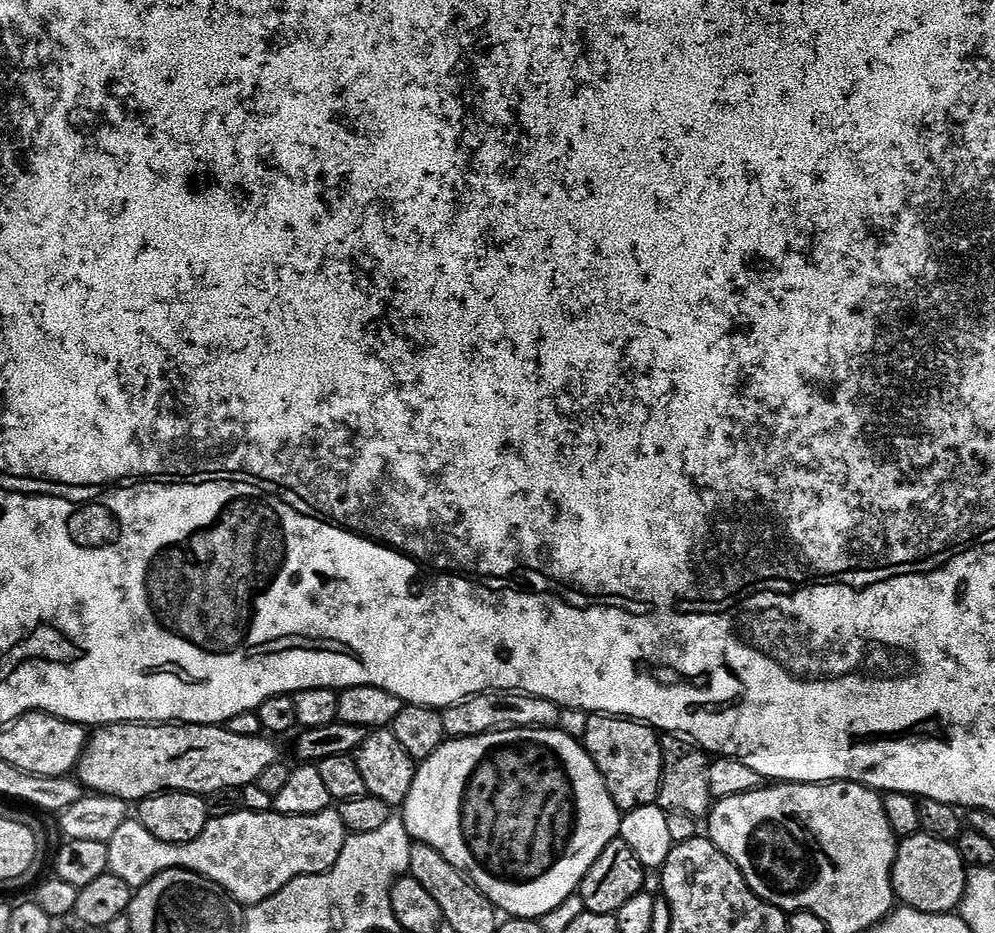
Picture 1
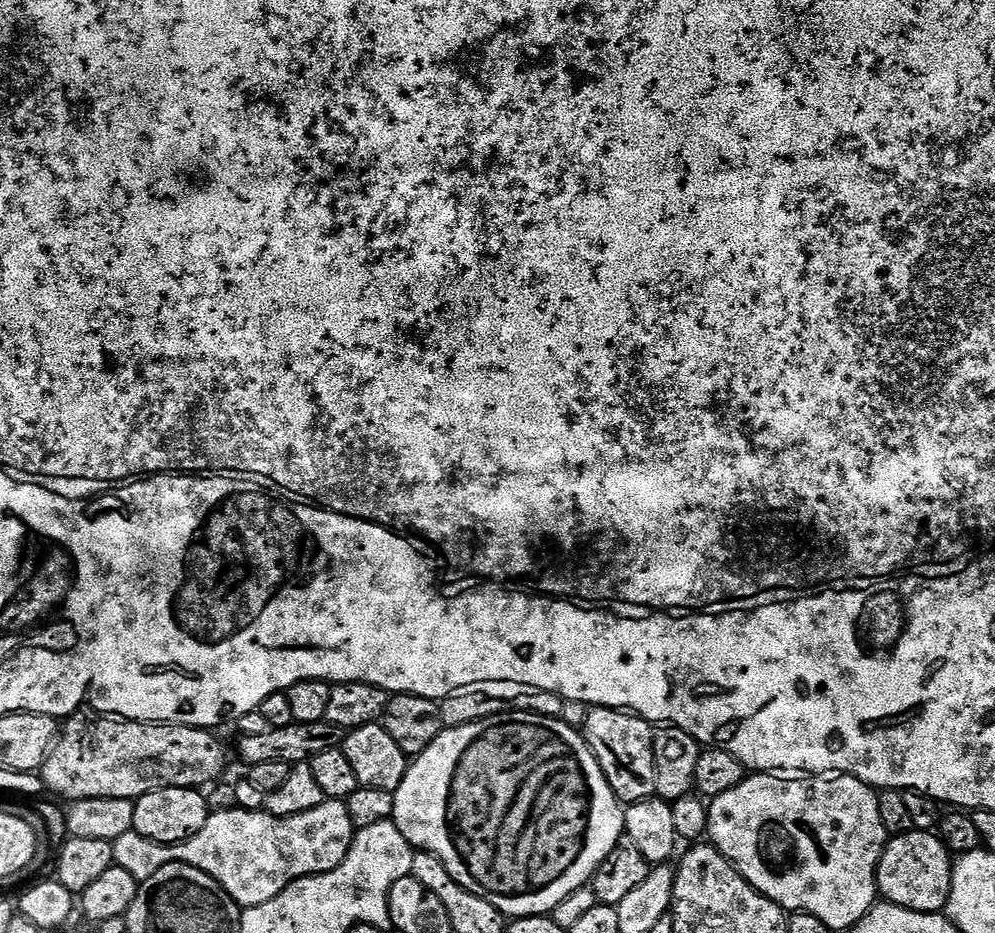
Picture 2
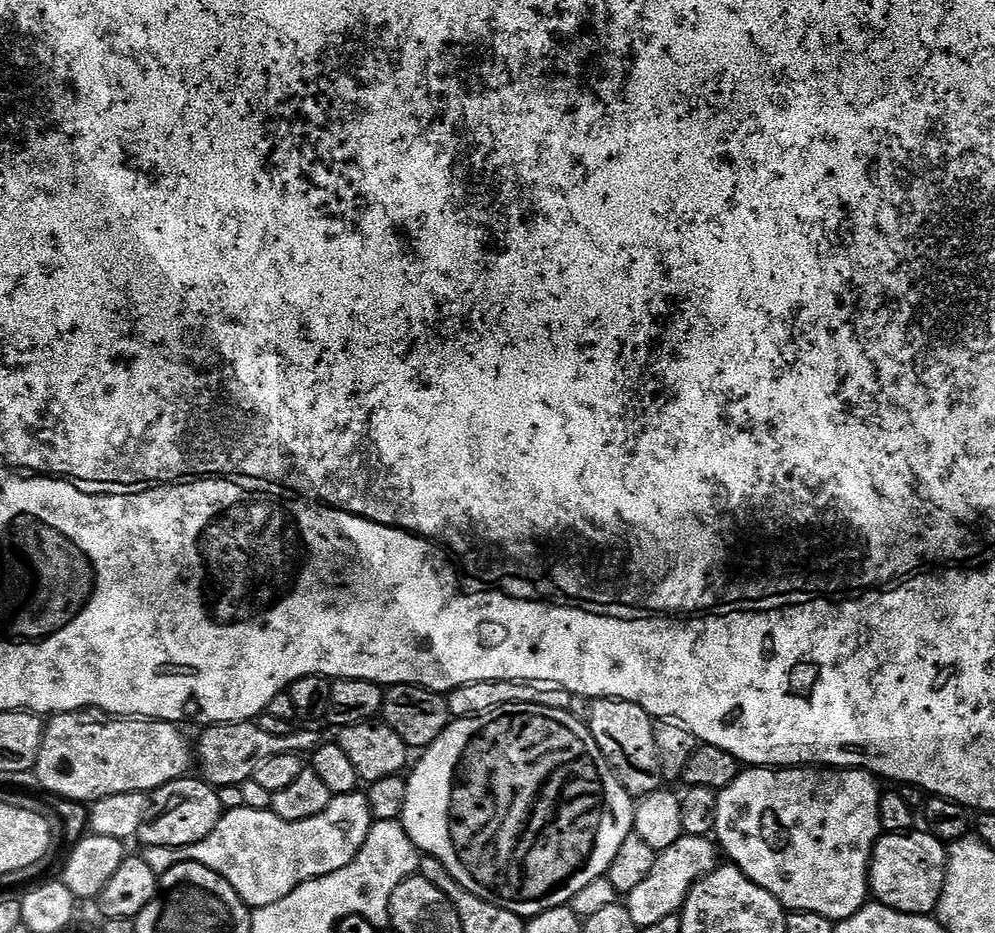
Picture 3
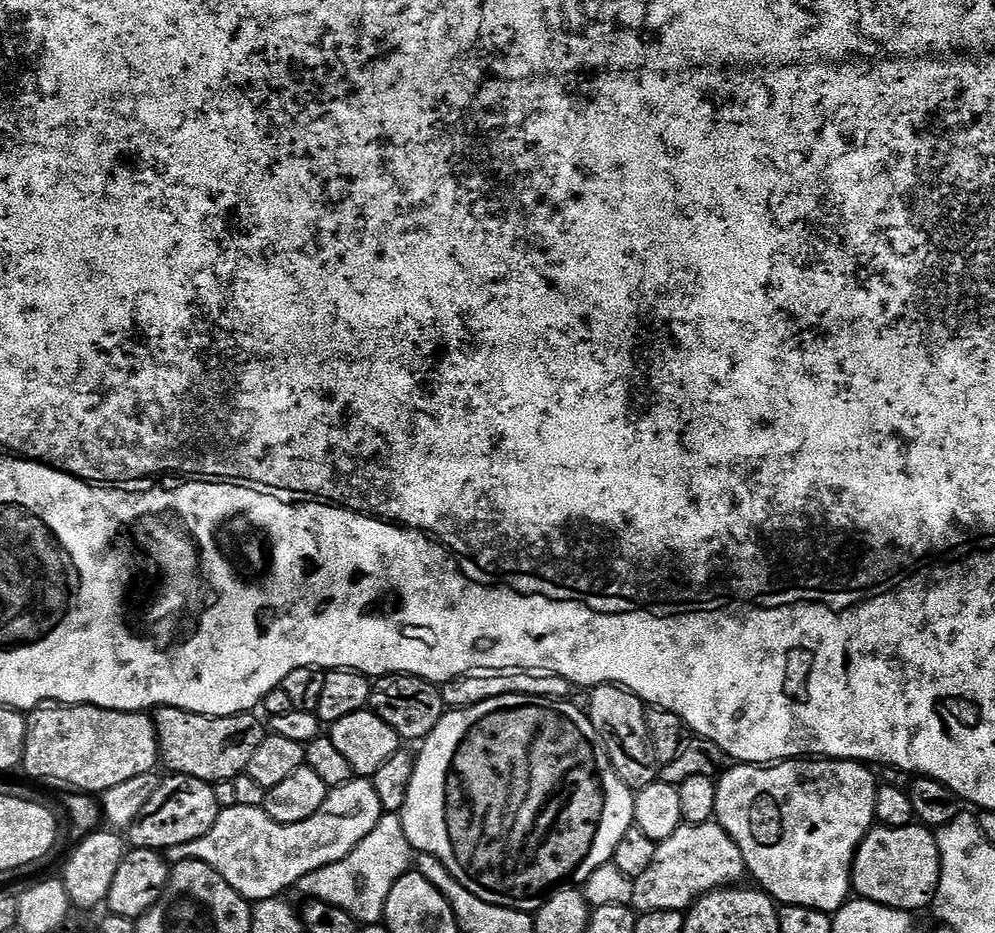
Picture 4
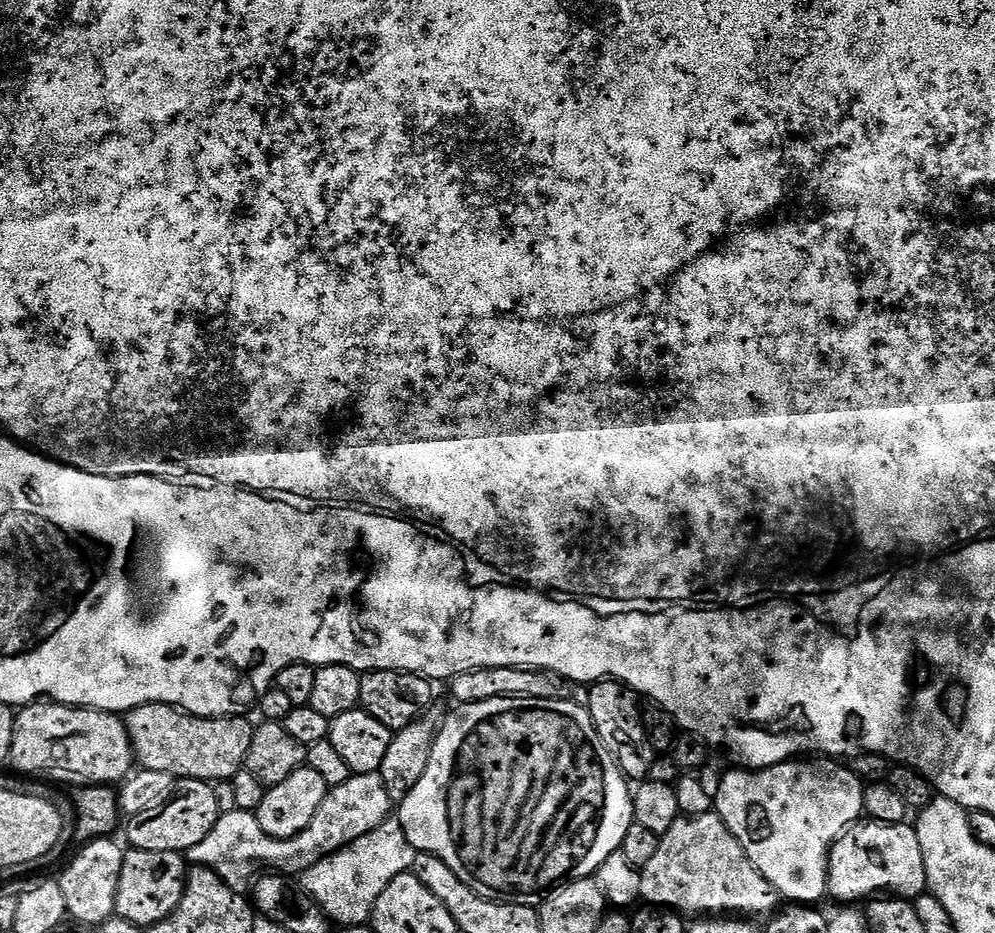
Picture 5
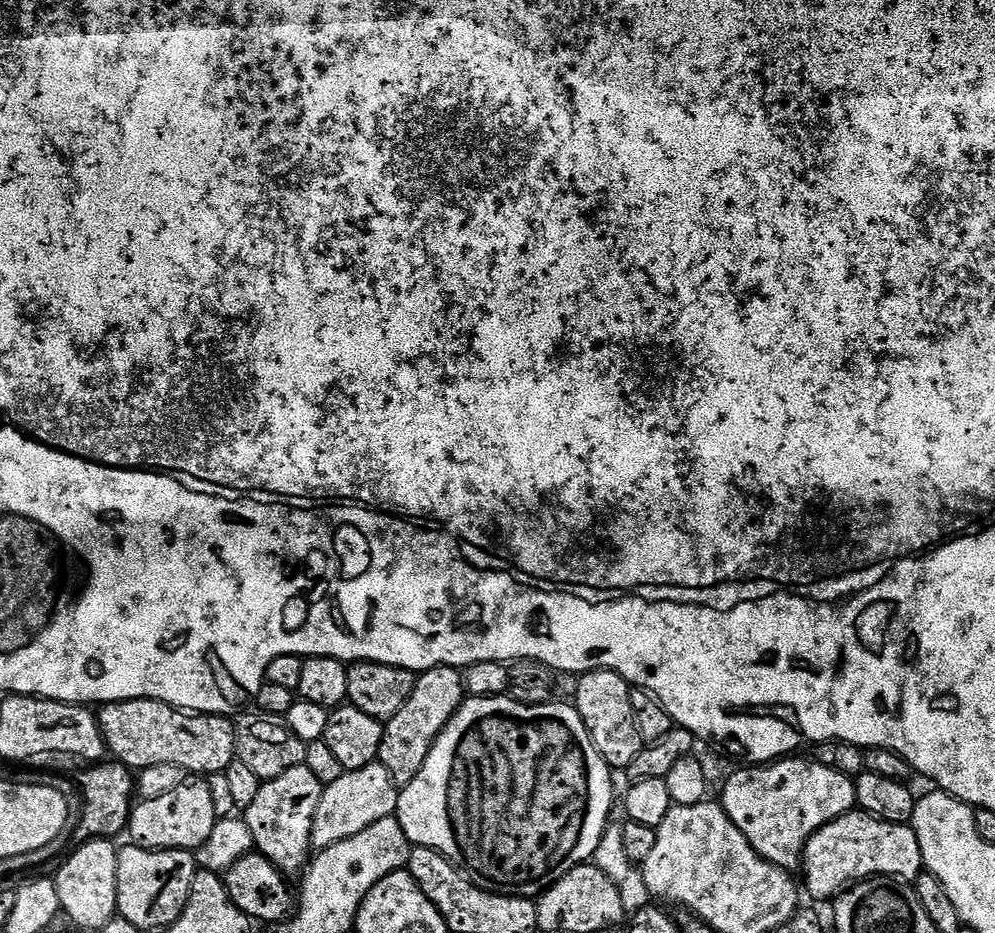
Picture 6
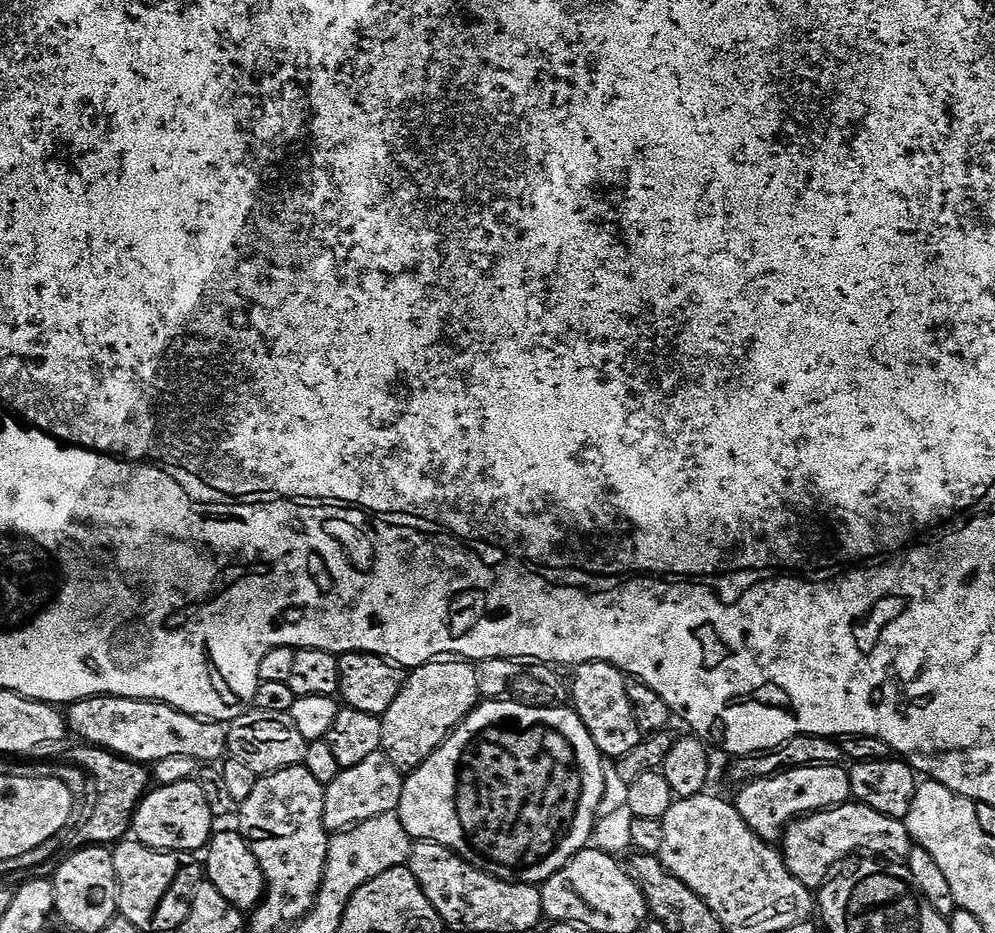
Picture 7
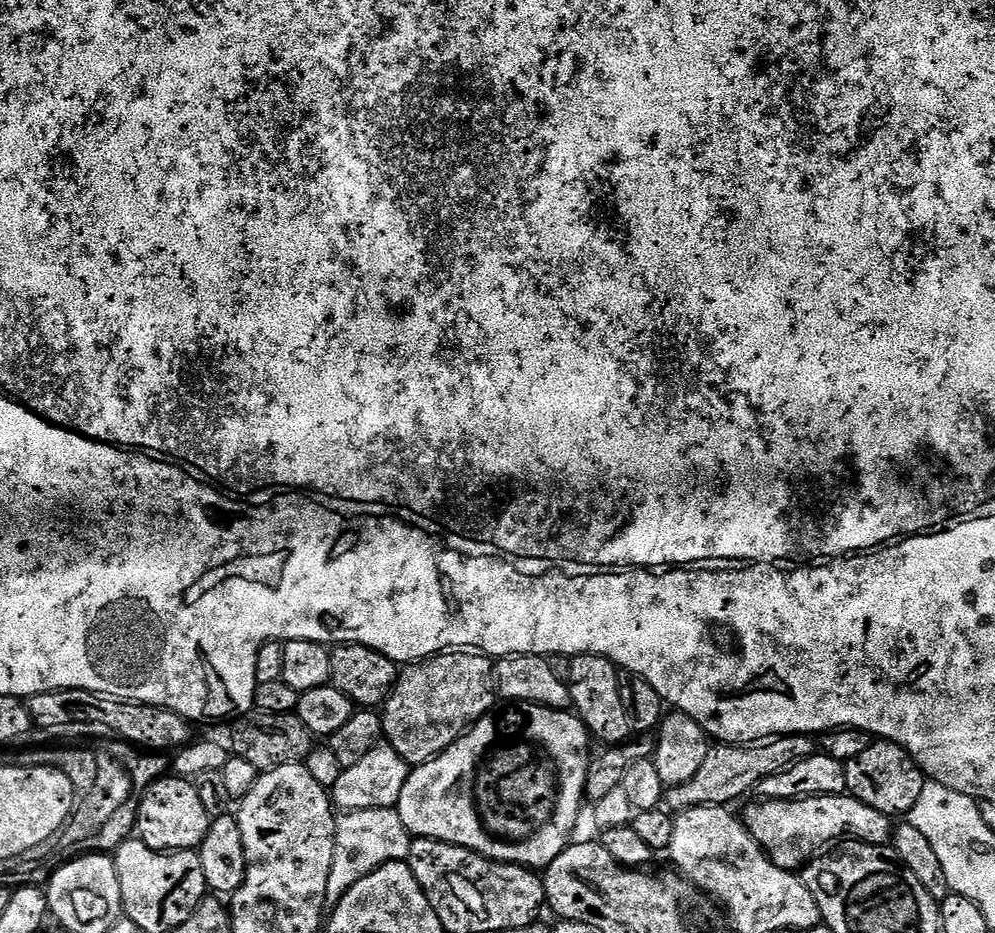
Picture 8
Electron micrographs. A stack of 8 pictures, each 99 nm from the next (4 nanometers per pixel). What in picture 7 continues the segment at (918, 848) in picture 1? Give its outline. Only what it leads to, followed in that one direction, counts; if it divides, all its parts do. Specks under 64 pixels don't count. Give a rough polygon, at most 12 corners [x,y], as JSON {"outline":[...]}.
{"outline":[[859,802],[792,821],[784,865],[809,890],[855,852],[904,858],[907,823]]}

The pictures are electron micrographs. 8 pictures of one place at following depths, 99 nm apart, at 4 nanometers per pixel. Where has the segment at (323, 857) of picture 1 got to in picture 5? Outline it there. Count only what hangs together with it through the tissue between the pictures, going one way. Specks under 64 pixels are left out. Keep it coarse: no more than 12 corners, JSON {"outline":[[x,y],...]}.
{"outline":[[379,774],[329,791],[288,840],[221,815],[186,856],[233,886],[302,874],[389,819]]}

